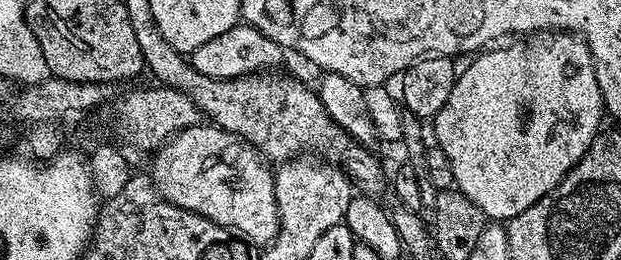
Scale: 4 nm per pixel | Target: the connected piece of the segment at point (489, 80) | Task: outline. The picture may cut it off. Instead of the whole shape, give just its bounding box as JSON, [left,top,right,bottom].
[431,31,605,223]

